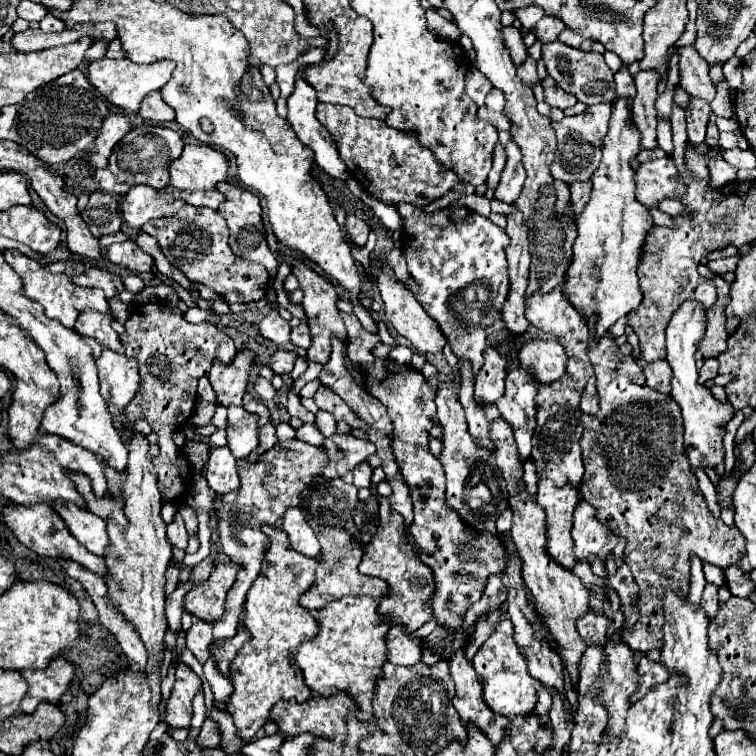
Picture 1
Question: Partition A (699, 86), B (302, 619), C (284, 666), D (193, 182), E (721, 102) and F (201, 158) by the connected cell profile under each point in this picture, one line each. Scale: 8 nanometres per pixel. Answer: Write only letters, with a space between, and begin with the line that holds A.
A
B C
D F
E

